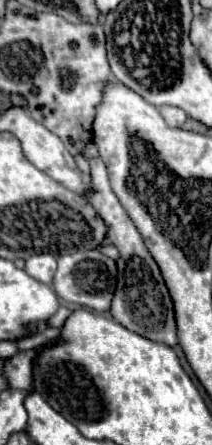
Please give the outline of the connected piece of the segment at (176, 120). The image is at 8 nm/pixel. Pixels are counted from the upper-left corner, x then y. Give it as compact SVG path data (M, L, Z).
M165 105L165 107L159 107L159 111L161 111L161 115L163 115L163 119L167 121L169 127L183 127L183 123L185 123L185 119L187 119L185 111L179 109L179 107L169 107L169 105Z

